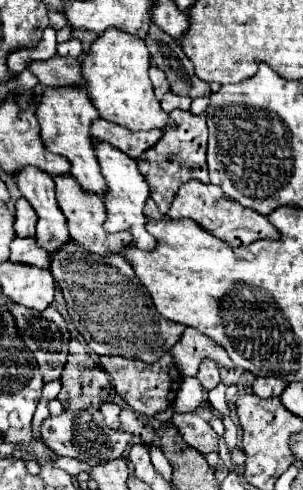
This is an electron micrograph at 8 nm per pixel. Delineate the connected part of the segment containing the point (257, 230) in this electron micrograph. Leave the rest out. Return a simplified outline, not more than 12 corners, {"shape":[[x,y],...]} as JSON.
{"shape":[[190,180],[168,216],[192,218],[230,246],[278,240],[266,216]]}

